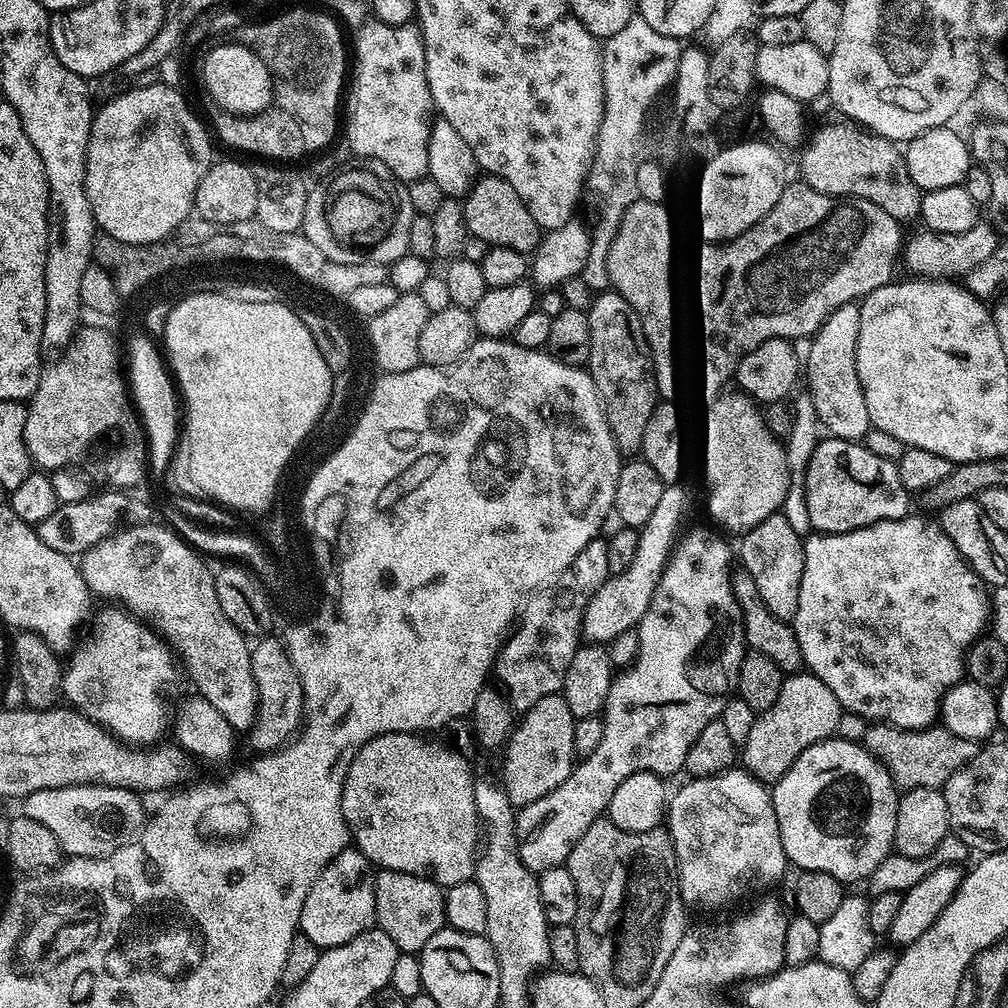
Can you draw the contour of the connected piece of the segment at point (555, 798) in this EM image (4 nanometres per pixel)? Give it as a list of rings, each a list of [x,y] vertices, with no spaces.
[[[692,532],[676,546],[664,572],[660,575],[654,598],[638,625],[640,653],[629,672],[613,679],[605,698],[602,715],[606,734],[594,754],[583,757],[550,794],[523,805],[516,814],[516,853],[531,872],[537,874],[561,867],[578,838],[590,828],[590,822],[601,819],[614,798],[614,790],[630,774],[652,772],[669,778],[683,769],[686,753],[694,738],[710,721],[717,719],[725,700],[733,695],[738,666],[746,651],[744,634],[736,633],[732,618],[738,609],[734,586],[728,582],[728,548],[720,540],[711,540],[704,532]]]

